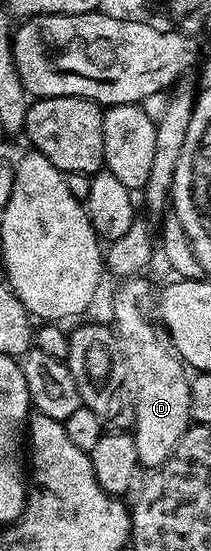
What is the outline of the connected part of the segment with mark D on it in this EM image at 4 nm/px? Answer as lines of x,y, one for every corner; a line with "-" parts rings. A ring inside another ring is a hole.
128,280
117,285
120,287
112,298
111,321
120,339
120,346
124,349
130,381
134,387
136,421
132,439
138,448
138,460
141,467
155,468
171,456
192,422
188,383
190,374
185,363
166,345
161,331
152,327
152,322
144,311
144,297
148,294
148,286
140,281
144,280

